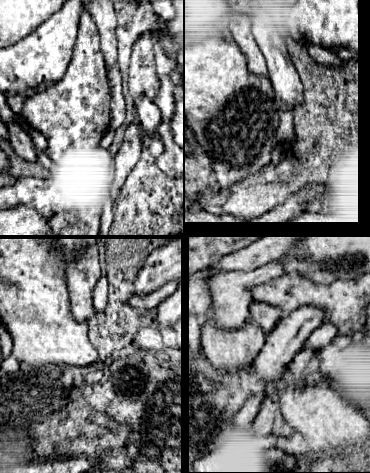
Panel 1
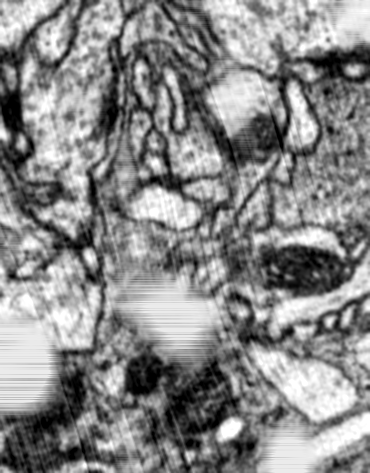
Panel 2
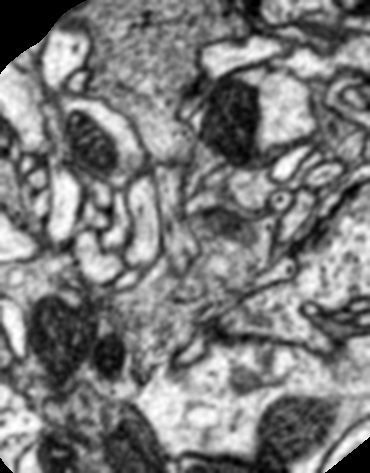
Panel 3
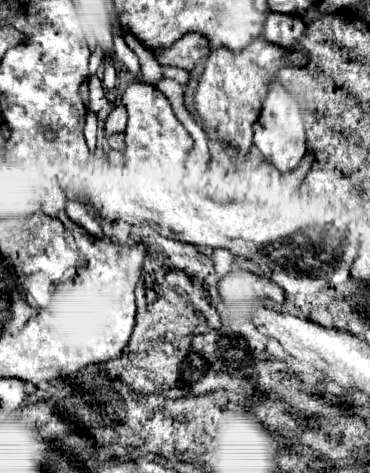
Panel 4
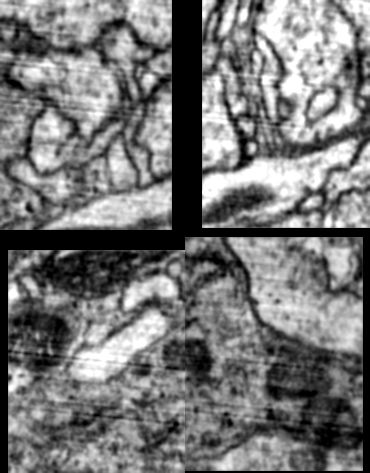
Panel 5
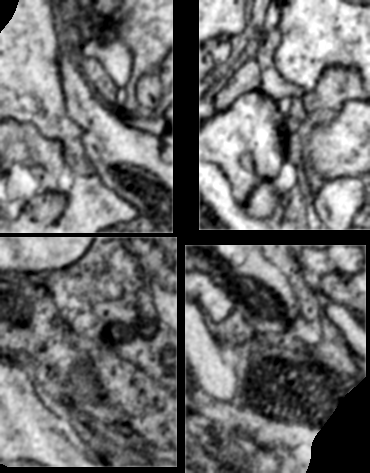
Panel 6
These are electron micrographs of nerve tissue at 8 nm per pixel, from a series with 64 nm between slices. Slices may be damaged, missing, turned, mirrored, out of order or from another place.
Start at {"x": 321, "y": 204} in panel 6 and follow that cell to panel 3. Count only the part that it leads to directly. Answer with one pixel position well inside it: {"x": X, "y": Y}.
{"x": 216, "y": 60}

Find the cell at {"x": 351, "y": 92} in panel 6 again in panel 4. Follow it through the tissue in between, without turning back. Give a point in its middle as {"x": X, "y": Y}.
{"x": 186, "y": 52}

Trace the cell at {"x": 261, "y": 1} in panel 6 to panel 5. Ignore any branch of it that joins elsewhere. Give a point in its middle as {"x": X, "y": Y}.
{"x": 243, "y": 12}

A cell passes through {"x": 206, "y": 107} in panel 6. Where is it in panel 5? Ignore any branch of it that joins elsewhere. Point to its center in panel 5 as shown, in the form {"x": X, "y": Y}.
{"x": 245, "y": 126}

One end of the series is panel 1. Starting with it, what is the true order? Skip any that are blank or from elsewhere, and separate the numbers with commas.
1, 3, 2, 4, 5, 6

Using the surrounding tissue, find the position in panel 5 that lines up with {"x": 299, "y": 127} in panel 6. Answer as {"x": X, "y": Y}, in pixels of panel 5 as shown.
{"x": 125, "y": 94}

